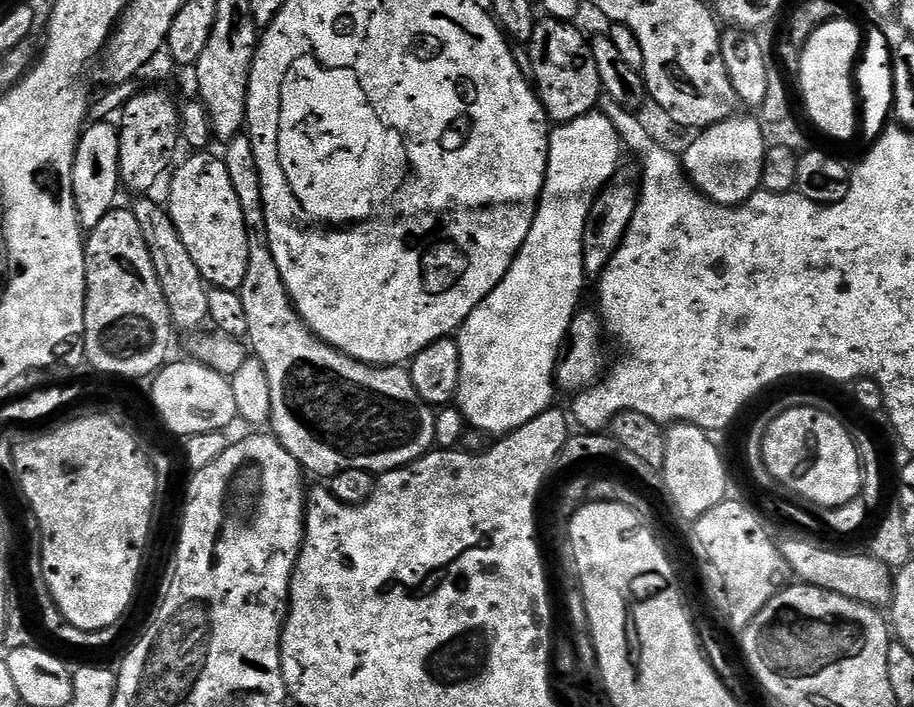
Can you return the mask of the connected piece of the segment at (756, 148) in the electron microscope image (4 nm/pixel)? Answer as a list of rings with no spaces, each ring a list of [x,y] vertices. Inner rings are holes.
[[[737,114],[728,120],[703,129],[700,136],[682,152],[684,171],[692,185],[715,204],[745,204],[751,196],[761,191],[762,162],[766,147],[763,142],[761,121]]]

